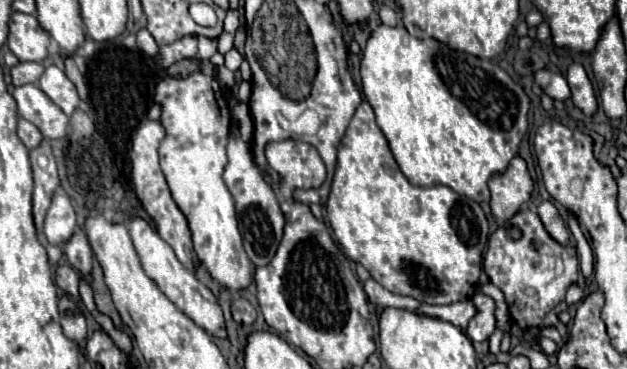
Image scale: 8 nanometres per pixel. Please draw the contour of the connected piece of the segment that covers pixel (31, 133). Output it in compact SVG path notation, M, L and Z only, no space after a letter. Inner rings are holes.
M18 118L18 138L26 144L26 148L36 148L42 140L42 134L32 122Z

